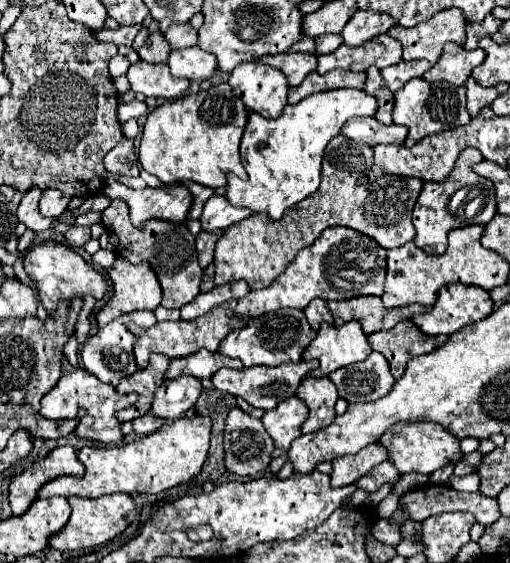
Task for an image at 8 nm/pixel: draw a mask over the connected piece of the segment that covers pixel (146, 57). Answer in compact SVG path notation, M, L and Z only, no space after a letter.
M155 31L147 37L145 45L137 51L139 57L147 63L165 63L167 57L169 57L169 43L165 43L165 37L161 35L161 31Z

